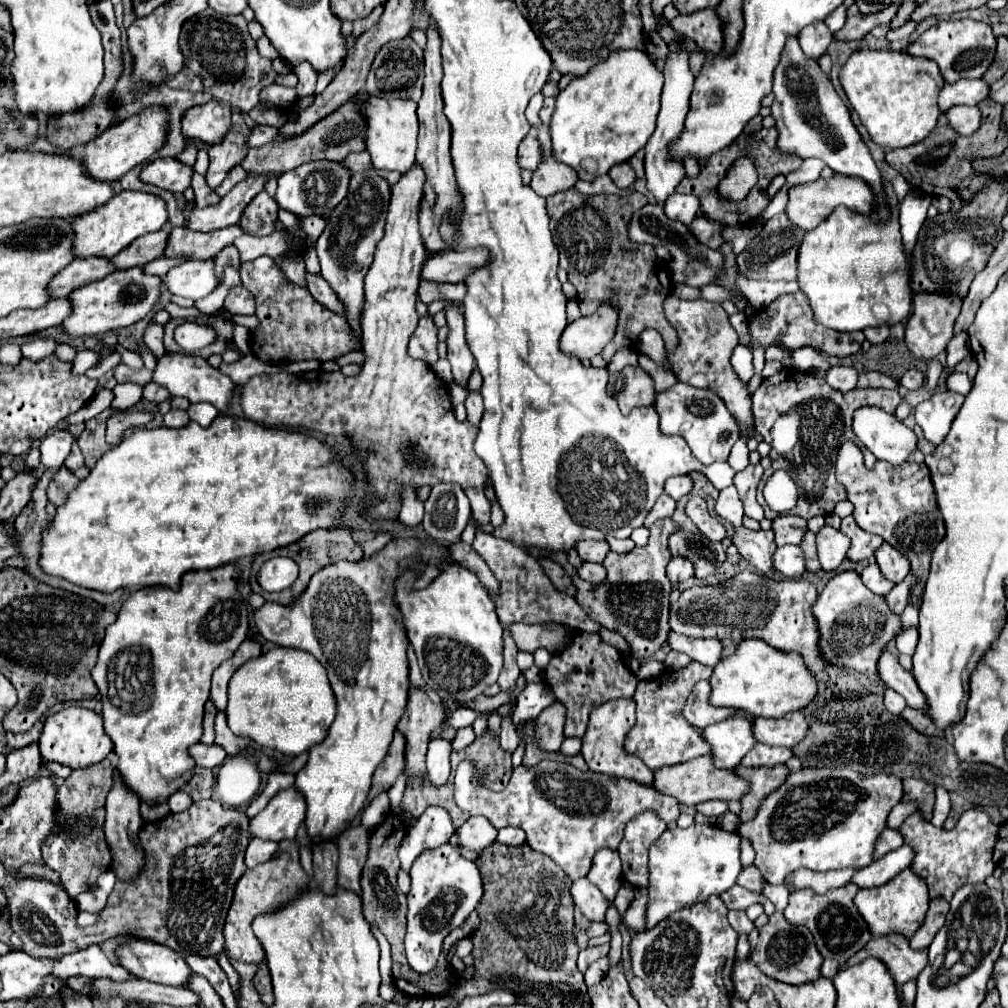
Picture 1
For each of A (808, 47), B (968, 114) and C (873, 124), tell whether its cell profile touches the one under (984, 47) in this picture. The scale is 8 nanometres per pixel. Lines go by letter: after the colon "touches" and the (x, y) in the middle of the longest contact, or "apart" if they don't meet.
A: apart
B: apart
C: touches (928, 59)

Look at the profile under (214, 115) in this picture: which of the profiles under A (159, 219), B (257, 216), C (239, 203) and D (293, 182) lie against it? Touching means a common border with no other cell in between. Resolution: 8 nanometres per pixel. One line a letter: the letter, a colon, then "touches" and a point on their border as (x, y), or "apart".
A: apart
B: apart
C: apart
D: apart

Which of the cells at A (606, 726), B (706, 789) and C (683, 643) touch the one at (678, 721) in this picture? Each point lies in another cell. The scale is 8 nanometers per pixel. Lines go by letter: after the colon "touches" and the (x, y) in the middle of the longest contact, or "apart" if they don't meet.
A: touches (627, 735)
B: touches (682, 762)
C: touches (702, 663)

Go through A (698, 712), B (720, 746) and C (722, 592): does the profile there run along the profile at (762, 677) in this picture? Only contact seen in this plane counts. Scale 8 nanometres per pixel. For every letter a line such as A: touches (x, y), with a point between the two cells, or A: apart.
A: touches (719, 706)
B: touches (746, 714)
C: touches (780, 649)

